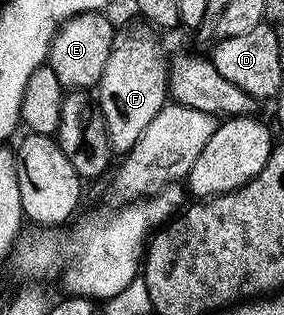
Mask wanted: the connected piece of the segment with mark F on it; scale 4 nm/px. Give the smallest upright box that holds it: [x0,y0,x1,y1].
[97,25,169,156]

